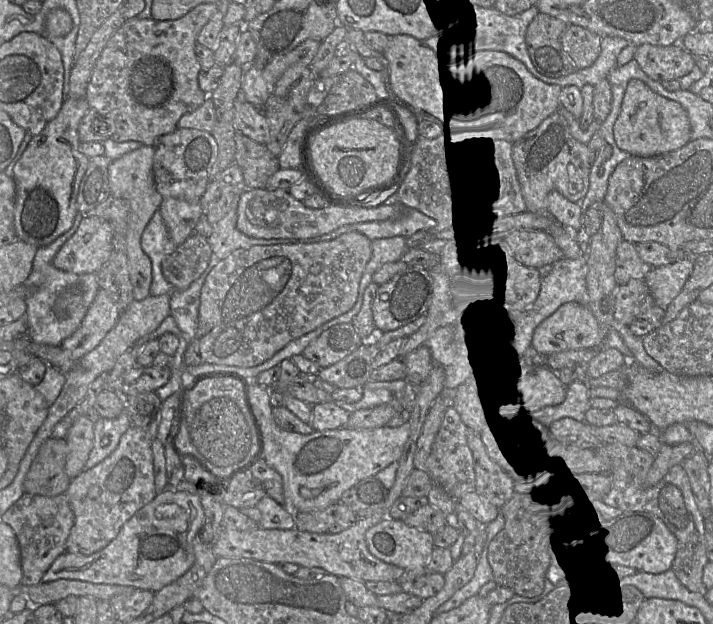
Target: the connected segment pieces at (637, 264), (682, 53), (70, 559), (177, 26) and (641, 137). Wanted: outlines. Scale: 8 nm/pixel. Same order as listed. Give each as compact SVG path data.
M625 239L616 250L615 279L618 285L628 283L631 279L642 279L653 267L644 262L637 252L635 244Z
M641 44L636 46L633 58L647 76L658 82L679 80L695 65L693 54L680 44Z
M165 488L126 521L118 535L106 547L90 555L63 552L44 573L41 582L48 583L59 579L81 580L95 584L131 586L155 593L178 579L193 565L193 538L201 528L203 519L204 513L197 494Z
M203 3L177 20L132 18L125 20L114 33L94 65L85 96L91 109L111 121L110 138L113 141L135 141L154 146L160 137L177 129L182 116L197 109L208 98L198 86L201 67L195 55L195 46L200 31L218 10L217 3Z
M631 79L613 126L613 136L621 150L631 155L651 157L684 146L690 140L691 125L681 104L657 94L643 81Z

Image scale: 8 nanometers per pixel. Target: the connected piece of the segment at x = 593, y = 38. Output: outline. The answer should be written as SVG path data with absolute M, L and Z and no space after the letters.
M568 25L560 37L565 60L573 70L591 66L600 53L601 36L578 25Z

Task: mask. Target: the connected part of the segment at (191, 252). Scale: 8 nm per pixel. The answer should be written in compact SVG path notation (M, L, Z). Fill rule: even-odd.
M192 233L184 243L166 256L161 264L163 276L173 290L185 290L207 268L211 258L208 238Z

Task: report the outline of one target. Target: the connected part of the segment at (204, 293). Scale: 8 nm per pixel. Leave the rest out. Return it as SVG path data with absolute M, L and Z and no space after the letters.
M348 232L330 241L308 245L252 246L232 252L212 269L201 288L198 327L194 338L188 343L184 353L183 366L215 364L248 368L258 366L269 360L291 341L352 309L357 300L361 277L371 255L372 242L365 235L358 232Z

